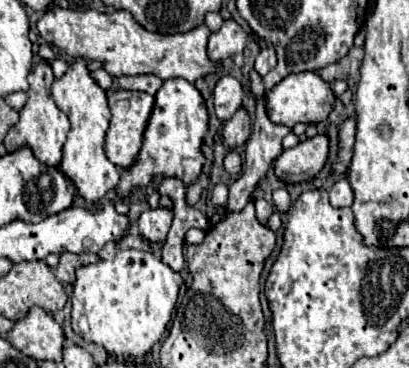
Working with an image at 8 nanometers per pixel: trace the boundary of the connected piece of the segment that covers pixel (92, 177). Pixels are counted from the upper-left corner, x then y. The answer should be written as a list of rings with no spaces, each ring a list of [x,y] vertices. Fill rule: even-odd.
[[[76,58],[66,70],[66,74],[54,80],[52,98],[56,106],[68,116],[72,126],[64,144],[64,158],[60,170],[76,184],[78,194],[86,202],[98,202],[108,190],[116,188],[116,184],[120,182],[120,172],[104,154],[104,136],[110,124],[110,108],[106,92],[90,76],[86,58]]]

